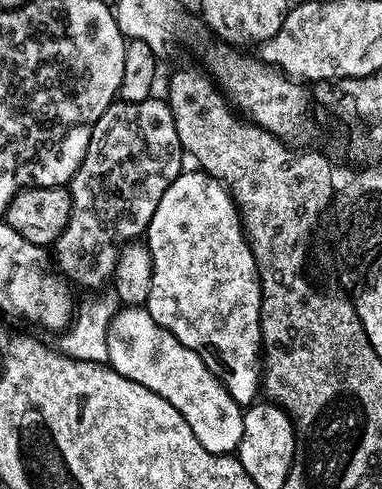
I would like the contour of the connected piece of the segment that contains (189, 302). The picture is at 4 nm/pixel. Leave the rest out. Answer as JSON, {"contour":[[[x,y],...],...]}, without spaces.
{"contour":[[[182,170],[181,176],[169,183],[155,209],[155,217],[149,222],[147,242],[153,258],[153,272],[147,309],[163,329],[183,341],[187,349],[199,353],[203,365],[211,369],[236,403],[249,405],[258,398],[263,377],[259,364],[263,355],[259,269],[241,226],[241,213],[229,188],[206,171],[192,170]]]}

